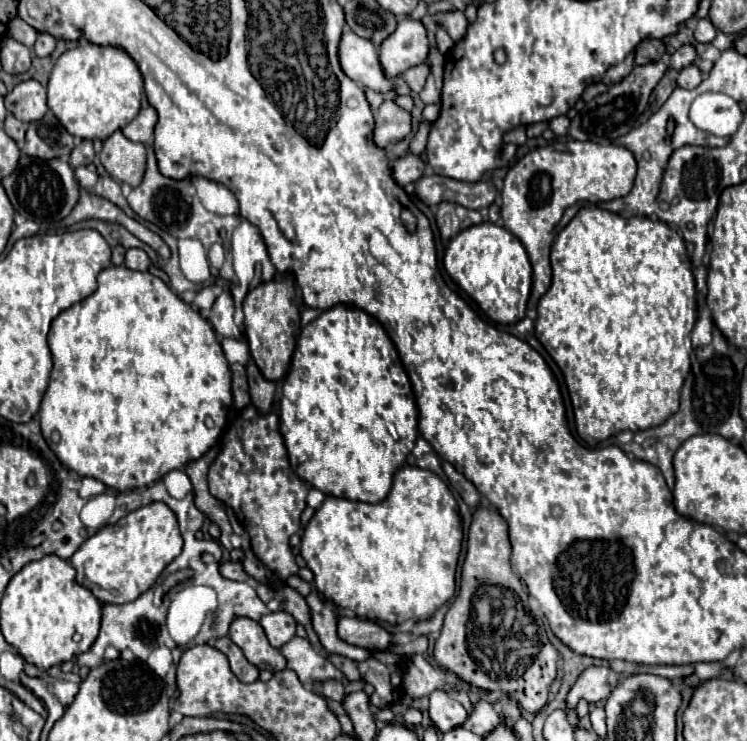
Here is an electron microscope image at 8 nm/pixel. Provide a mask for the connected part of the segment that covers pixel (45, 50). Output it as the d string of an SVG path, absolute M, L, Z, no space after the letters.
M39 33L33 51L35 51L37 57L47 57L47 55L51 55L51 51L55 49L55 43L57 43L57 39L55 39L53 35L49 35L49 33Z

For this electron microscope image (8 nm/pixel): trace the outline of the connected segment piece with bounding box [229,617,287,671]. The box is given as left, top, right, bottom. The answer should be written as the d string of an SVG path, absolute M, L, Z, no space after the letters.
M249 617L233 619L229 627L229 637L243 649L247 661L257 665L259 669L269 667L273 671L281 671L287 667L287 661L281 651L269 645L259 621L253 621Z

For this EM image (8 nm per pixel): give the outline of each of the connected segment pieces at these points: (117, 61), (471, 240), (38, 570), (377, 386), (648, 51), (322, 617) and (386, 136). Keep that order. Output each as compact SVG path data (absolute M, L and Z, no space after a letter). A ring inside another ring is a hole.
M83 43L83 47L67 49L57 63L53 65L49 85L47 85L47 105L55 113L55 117L61 121L61 125L73 135L81 139L101 139L105 141L113 131L123 129L141 107L143 97L143 77L139 73L137 63L129 57L127 51L121 47L103 47L95 43Z
M495 223L473 225L449 241L443 257L449 277L483 309L495 323L517 323L525 317L531 291L531 263L521 241Z
M45 555L39 561L27 563L17 575L13 575L1 599L1 631L5 641L41 671L85 653L97 639L99 621L99 599L75 581L75 569L71 563L57 555ZM75 633L83 635L79 643L73 641Z
M335 305L327 311L323 311L315 321L311 321L303 327L303 331L297 339L295 353L291 357L291 367L283 381L283 397L279 401L279 431L283 435L283 443L285 443L285 449L289 455L291 469L301 479L311 483L319 491L323 491L325 495L343 497L343 499L351 499L351 501L365 501L365 503L379 503L387 497L391 483L393 483L393 471L397 471L405 463L407 455L411 453L411 449L417 441L417 409L415 409L409 377L401 365L397 351L393 349L393 343L389 341L389 337L379 321L373 321L373 317L369 317L369 313L365 313L363 309L349 307L349 305Z
M657 39L641 41L635 49L635 63L645 65L649 61L657 61L657 59L661 59L663 53L665 53L665 47L663 47L661 41L657 41Z
M313 591L311 595L307 595L307 603L311 607L311 615L313 615L313 629L319 635L319 641L323 643L323 647L329 653L337 653L343 657L349 657L353 661L365 661L369 659L369 651L349 645L343 639L339 639L337 635L337 613L329 607L325 607L325 603L321 601L321 597L317 595L317 591Z
M383 101L375 113L373 141L379 149L385 149L389 143L403 141L411 133L411 115L395 105L395 101Z

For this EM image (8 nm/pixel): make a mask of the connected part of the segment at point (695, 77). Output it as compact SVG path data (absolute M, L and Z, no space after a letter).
M689 65L689 67L679 71L679 77L677 77L677 85L679 87L695 89L699 83L701 83L701 71L699 71L697 65Z

